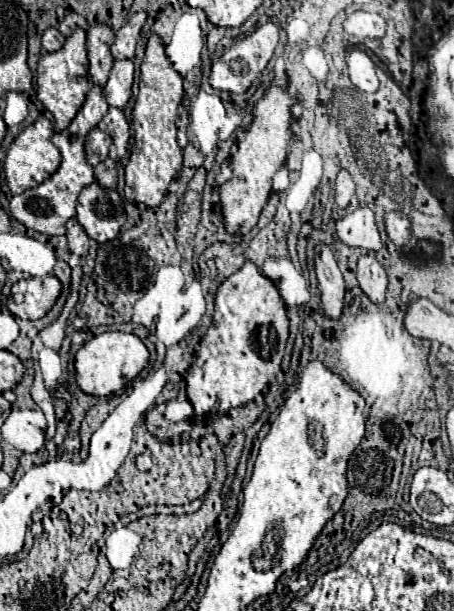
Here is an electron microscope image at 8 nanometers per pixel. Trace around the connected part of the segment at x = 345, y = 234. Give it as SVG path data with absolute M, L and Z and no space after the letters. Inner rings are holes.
M355 209L347 217L337 221L337 235L349 247L363 247L367 251L379 251L383 247L375 215L371 209Z

